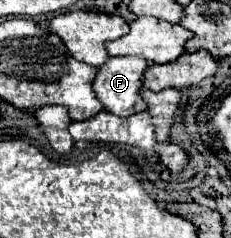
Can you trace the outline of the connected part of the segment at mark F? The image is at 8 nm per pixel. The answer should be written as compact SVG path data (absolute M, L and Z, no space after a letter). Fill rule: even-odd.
M119 56L109 58L93 82L97 98L105 104L105 110L117 116L131 116L147 110L145 100L141 100L143 74L149 62L141 56Z

